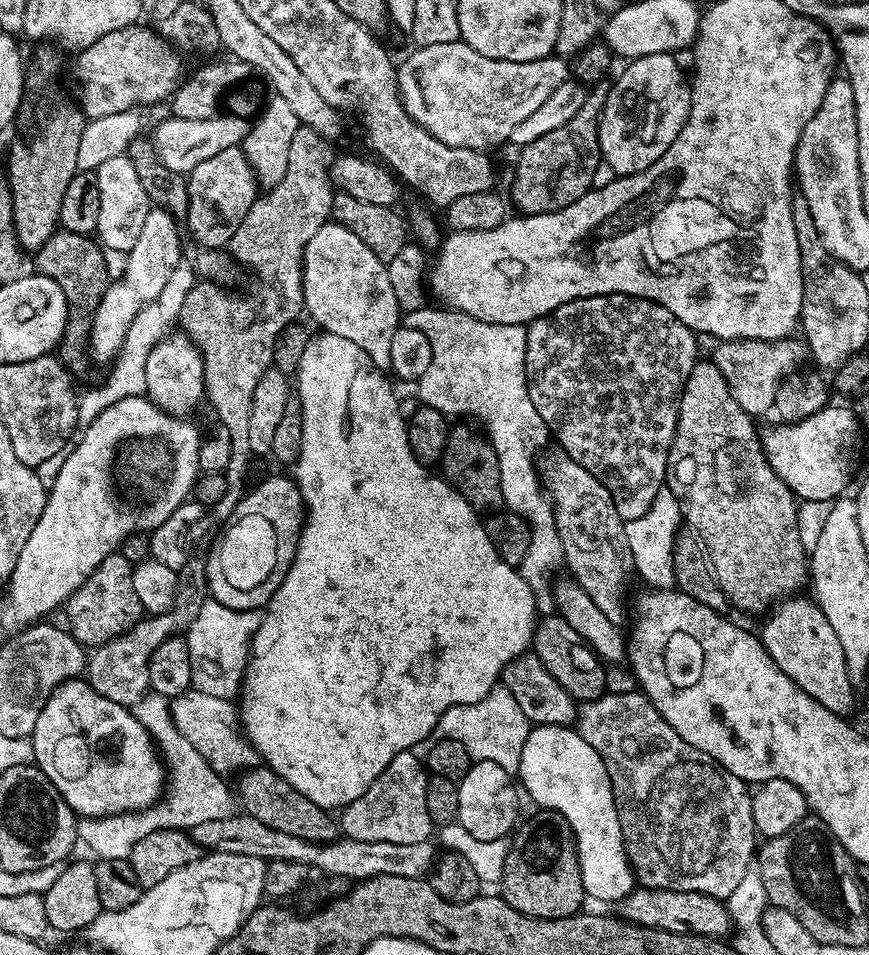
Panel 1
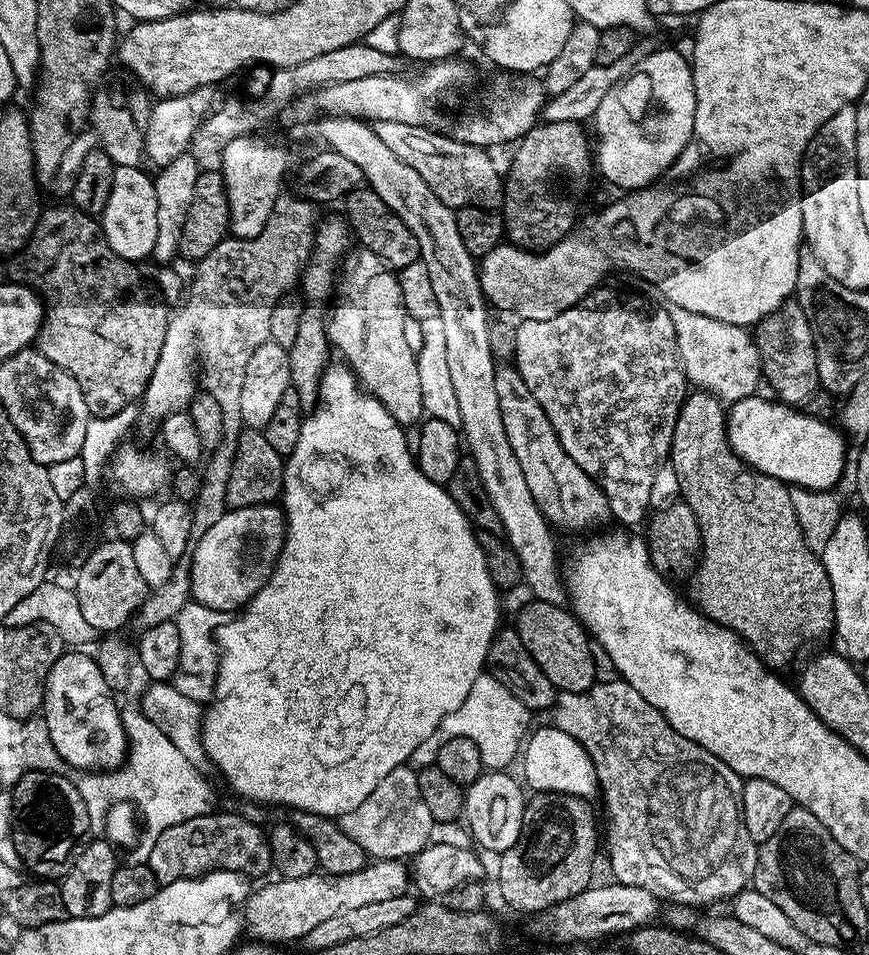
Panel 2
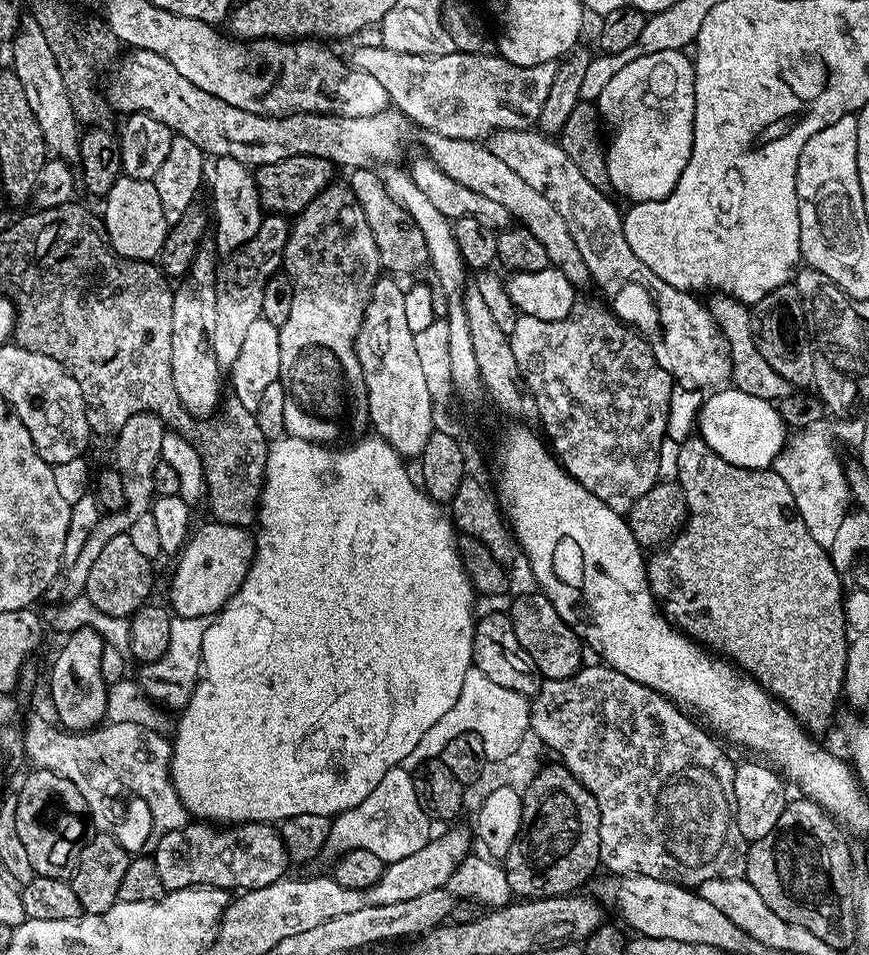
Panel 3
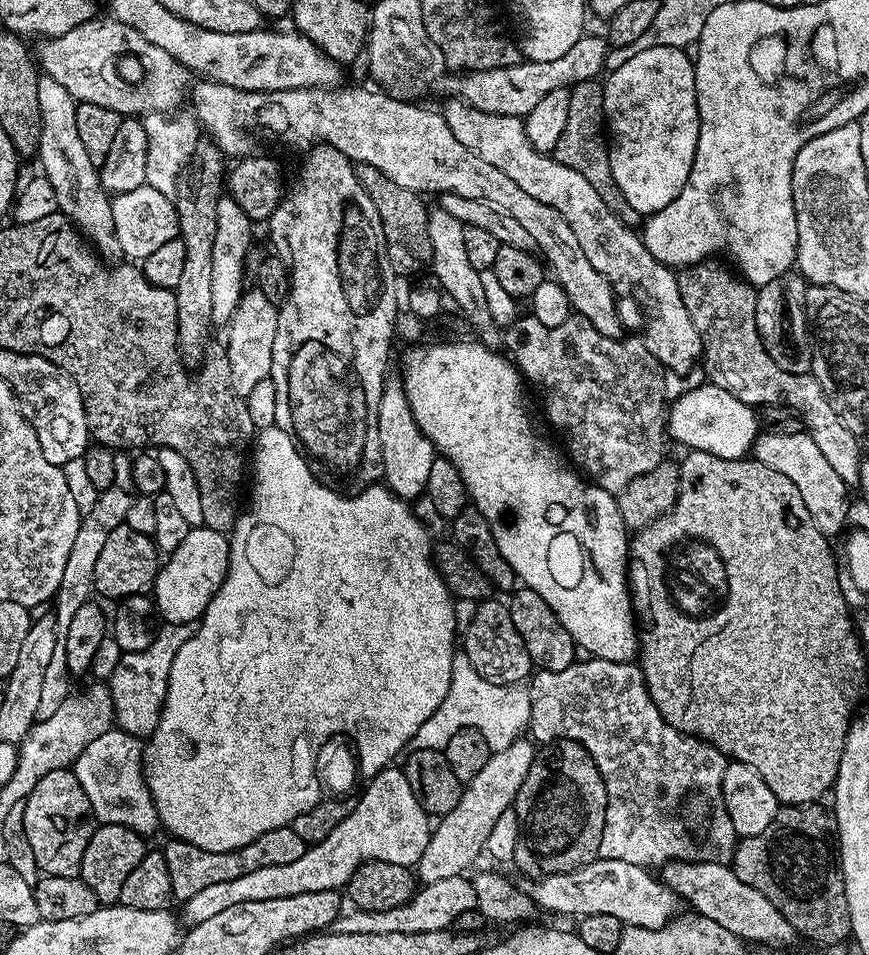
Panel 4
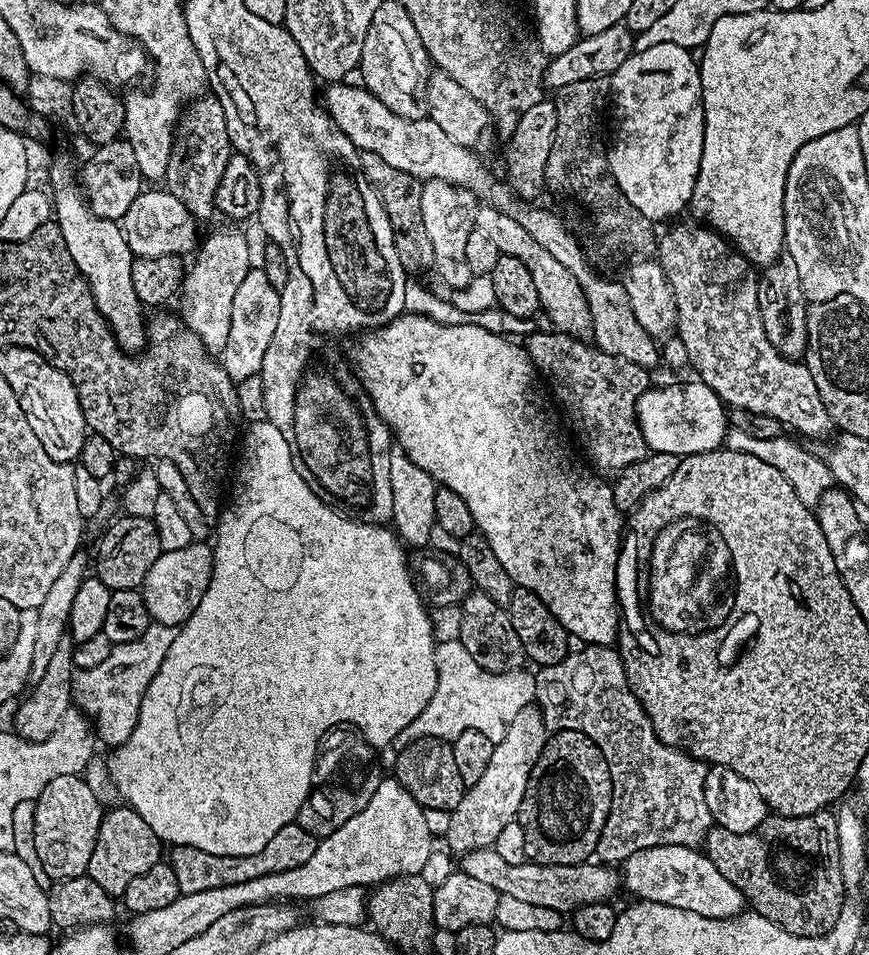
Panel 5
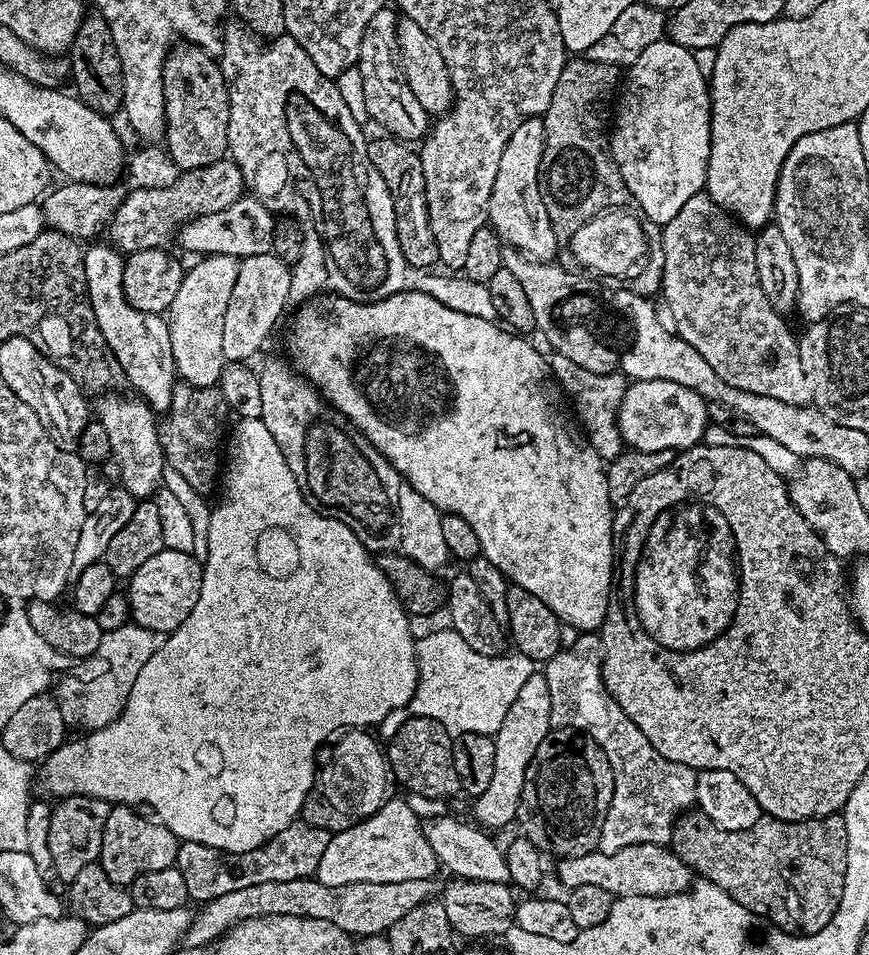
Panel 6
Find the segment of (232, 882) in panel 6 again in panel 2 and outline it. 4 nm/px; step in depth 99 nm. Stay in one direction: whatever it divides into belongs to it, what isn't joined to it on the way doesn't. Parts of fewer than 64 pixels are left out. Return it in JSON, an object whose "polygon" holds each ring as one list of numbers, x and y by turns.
{"polygon":[[220,811,178,822,178,826,170,826,158,834,146,857,147,866,154,874,157,885,199,878,208,872,221,870,247,874,249,877,260,876,272,868,270,840,265,833,264,836,260,833,261,827,246,820,243,815,235,816,232,812]]}

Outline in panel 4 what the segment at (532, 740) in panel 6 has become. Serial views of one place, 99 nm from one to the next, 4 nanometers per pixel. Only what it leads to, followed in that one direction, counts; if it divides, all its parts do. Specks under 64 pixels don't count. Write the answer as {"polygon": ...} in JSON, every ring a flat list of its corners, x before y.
{"polygon":[[531,739,516,740,506,750,493,752,472,780,463,785,463,792,458,806,445,816,435,821,428,837,426,850,422,850,422,858,414,866,415,875,421,885,442,882,442,878,454,878,465,875,468,867,487,849,490,830,507,808,513,807,516,795,526,782,526,774,534,762,538,748]]}

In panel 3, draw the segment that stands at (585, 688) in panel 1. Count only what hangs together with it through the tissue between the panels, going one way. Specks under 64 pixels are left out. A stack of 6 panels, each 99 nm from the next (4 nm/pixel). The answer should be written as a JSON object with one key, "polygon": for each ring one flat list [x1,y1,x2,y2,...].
{"polygon":[[533,590,533,592,526,593,525,596,517,595,512,601,510,615,514,634,518,634,518,642,522,650,527,654,529,660,534,662,537,673,544,680,570,678,574,673,580,671,582,641,574,634,570,626,566,626,566,622,562,622,558,610,554,610,554,606,543,592]]}

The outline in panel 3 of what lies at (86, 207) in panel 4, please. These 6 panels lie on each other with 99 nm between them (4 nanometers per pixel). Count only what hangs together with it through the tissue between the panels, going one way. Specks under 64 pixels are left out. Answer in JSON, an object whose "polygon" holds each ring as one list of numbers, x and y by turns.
{"polygon":[[31,16,19,21,16,35,10,42,12,47,11,71,16,73,18,82,22,82,22,91,30,101,30,110,34,110,34,118,38,118,38,126,42,126,42,138,48,143,48,151,53,157,75,161,80,155,80,134,78,121,66,90,66,82,62,82,62,74,56,65,53,51,46,41,45,34,38,22]]}

